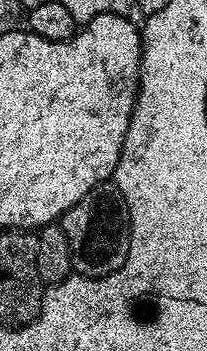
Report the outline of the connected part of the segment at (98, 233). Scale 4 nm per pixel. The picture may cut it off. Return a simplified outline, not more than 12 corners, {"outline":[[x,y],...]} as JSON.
{"outline":[[114,182],[63,214],[74,274],[125,265],[131,214]]}

